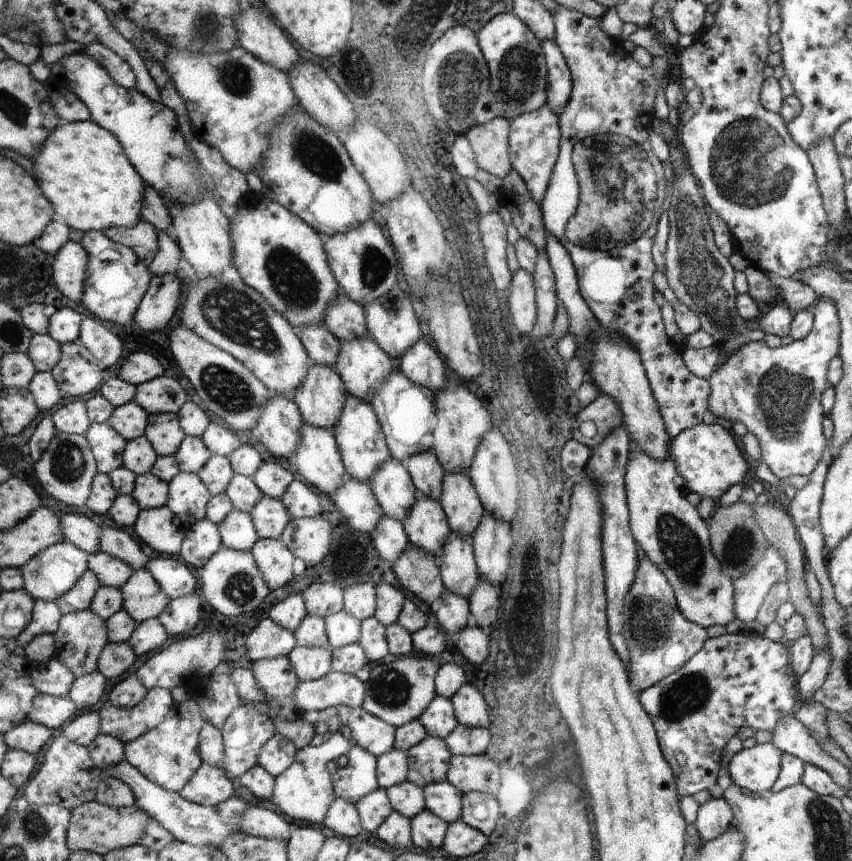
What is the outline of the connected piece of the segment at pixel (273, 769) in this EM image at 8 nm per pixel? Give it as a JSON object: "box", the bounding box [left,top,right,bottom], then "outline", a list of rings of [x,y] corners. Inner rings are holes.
{"box":[258,732,297,776],"outline":[[[276,732],[275,736],[263,746],[258,764],[271,775],[280,776],[294,762],[296,751],[297,748],[293,742]]]}

